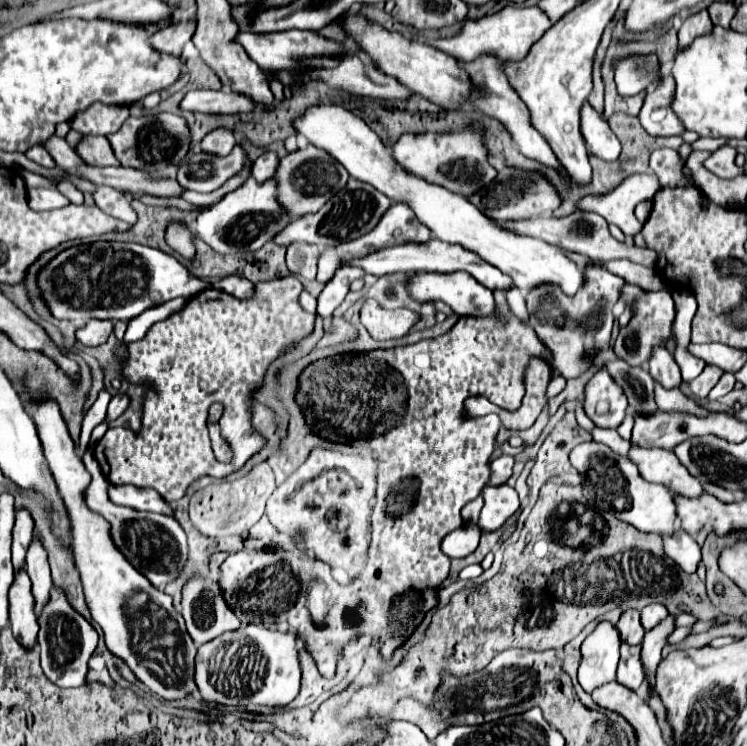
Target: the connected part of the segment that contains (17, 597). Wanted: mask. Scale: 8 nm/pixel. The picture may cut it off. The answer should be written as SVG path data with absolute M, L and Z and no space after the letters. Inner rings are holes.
M25 570L13 574L13 586L9 588L9 622L13 636L23 646L37 644L37 616L33 610L33 594L31 594L31 580Z

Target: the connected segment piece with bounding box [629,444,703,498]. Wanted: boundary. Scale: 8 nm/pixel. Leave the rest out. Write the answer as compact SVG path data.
M631 444L629 458L633 458L633 462L639 466L641 476L649 482L665 484L671 492L689 498L697 498L703 494L703 488L697 482L697 478L691 476L687 468L681 466L681 462L677 462L677 456L669 450L661 448L645 450L641 446Z

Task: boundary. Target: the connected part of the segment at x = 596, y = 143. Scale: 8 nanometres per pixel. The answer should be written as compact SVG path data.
M589 102L581 106L581 134L595 156L607 162L617 160L617 154L621 152L621 144L613 134L613 130L609 128L609 124L603 120L603 116L597 114Z

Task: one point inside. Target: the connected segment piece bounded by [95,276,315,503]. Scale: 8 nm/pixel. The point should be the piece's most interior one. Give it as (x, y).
(222, 356)

